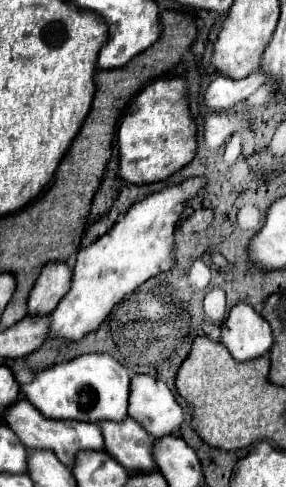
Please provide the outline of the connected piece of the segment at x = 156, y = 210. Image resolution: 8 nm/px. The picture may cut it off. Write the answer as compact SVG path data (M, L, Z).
M202 178L186 180L178 186L168 186L162 192L150 194L142 202L134 204L112 230L100 236L96 242L78 252L78 260L72 274L70 292L60 300L50 314L50 336L64 342L78 342L86 334L94 332L112 312L112 308L132 294L148 278L170 270L174 262L174 228L188 198L192 198L204 186Z

